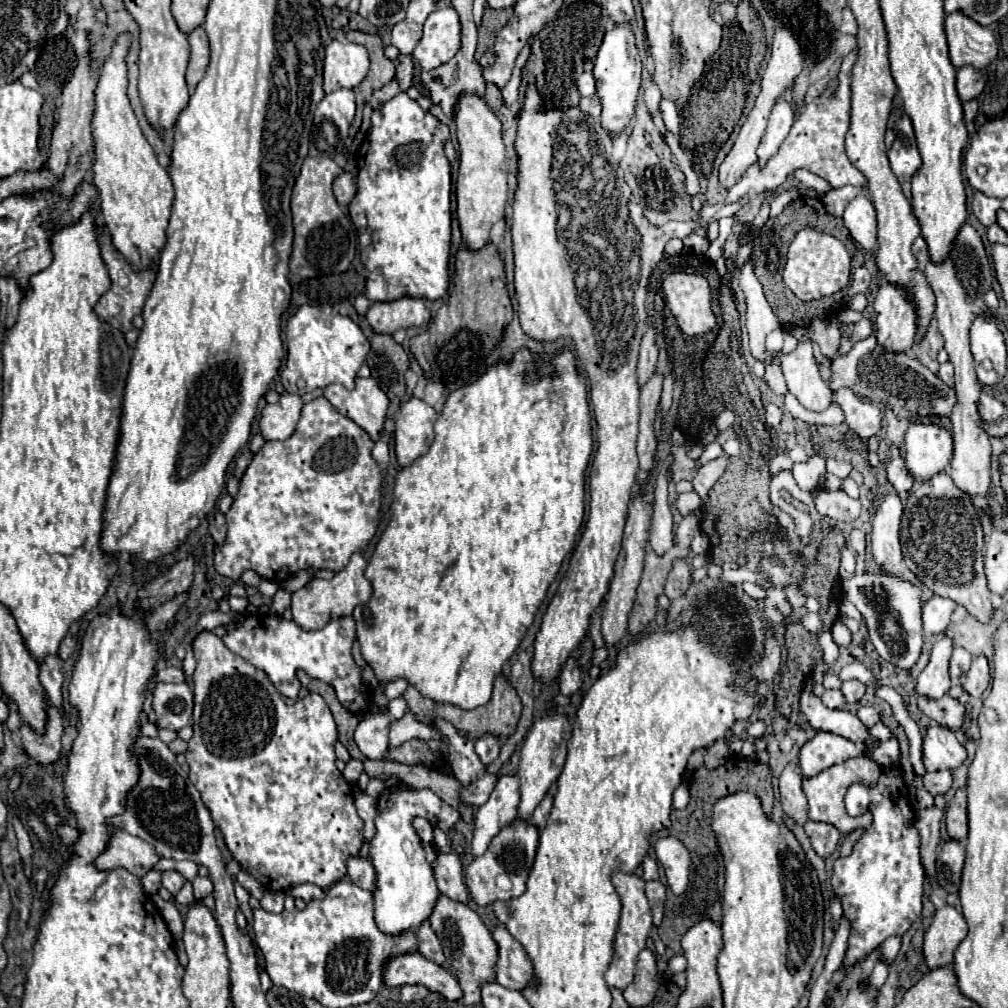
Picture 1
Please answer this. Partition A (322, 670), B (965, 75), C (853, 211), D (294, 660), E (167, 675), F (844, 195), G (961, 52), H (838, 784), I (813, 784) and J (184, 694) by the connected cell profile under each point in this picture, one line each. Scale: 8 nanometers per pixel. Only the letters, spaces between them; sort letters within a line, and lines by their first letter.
A D
B
C
E
F
G
H I
J

